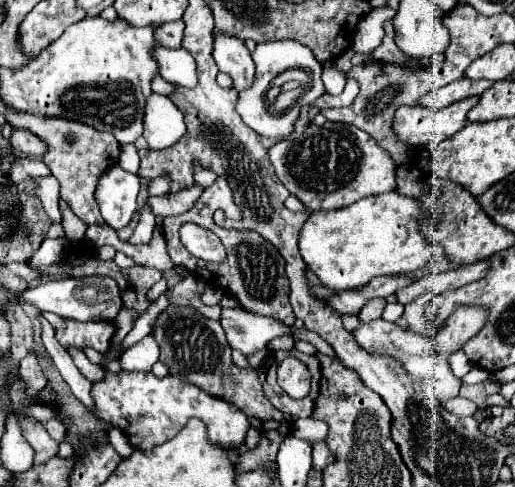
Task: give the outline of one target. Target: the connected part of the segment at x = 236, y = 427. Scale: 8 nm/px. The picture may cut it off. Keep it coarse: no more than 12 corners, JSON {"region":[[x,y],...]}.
{"region":[[121,371],[93,385],[95,417],[149,451],[191,417],[239,449],[241,409],[175,375]]}

